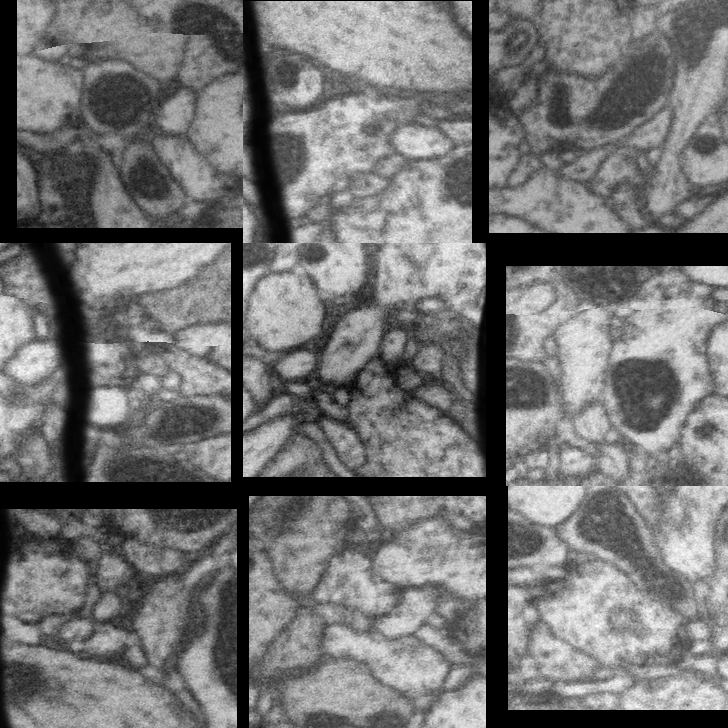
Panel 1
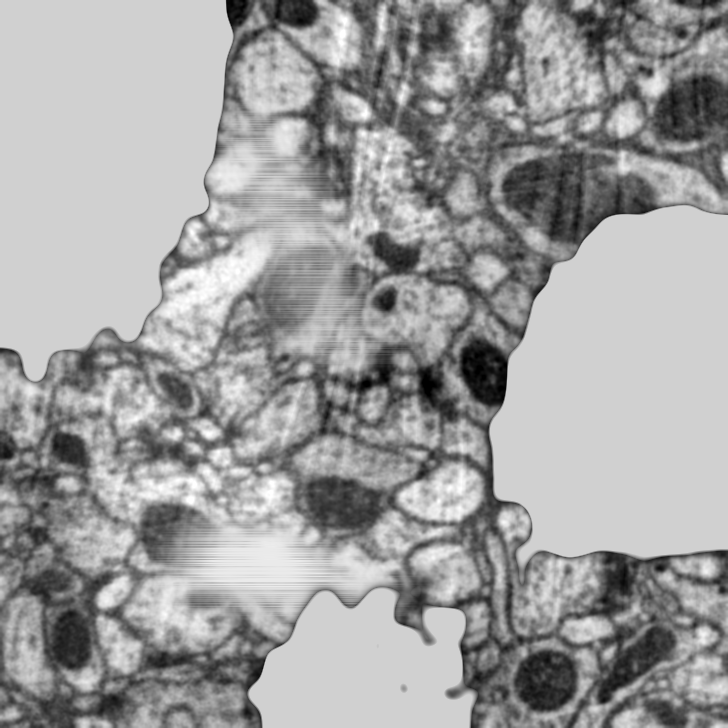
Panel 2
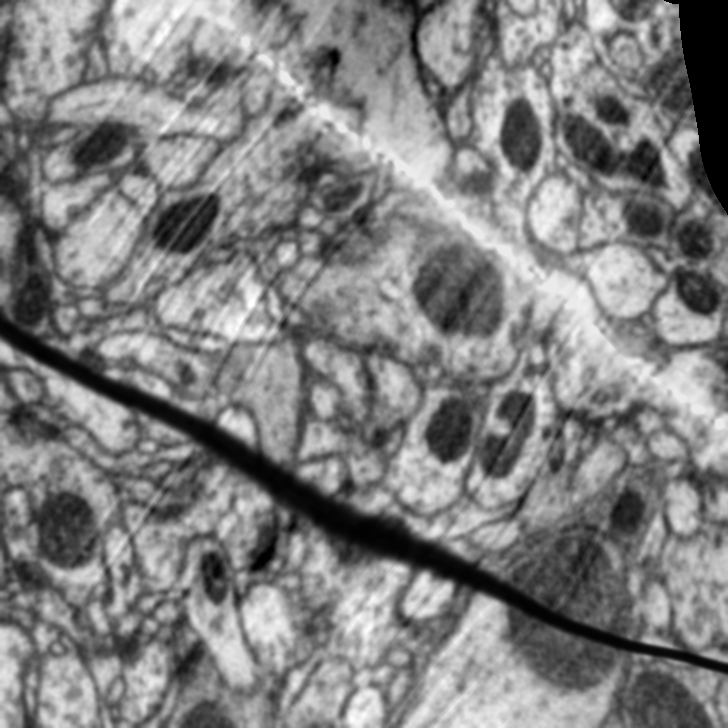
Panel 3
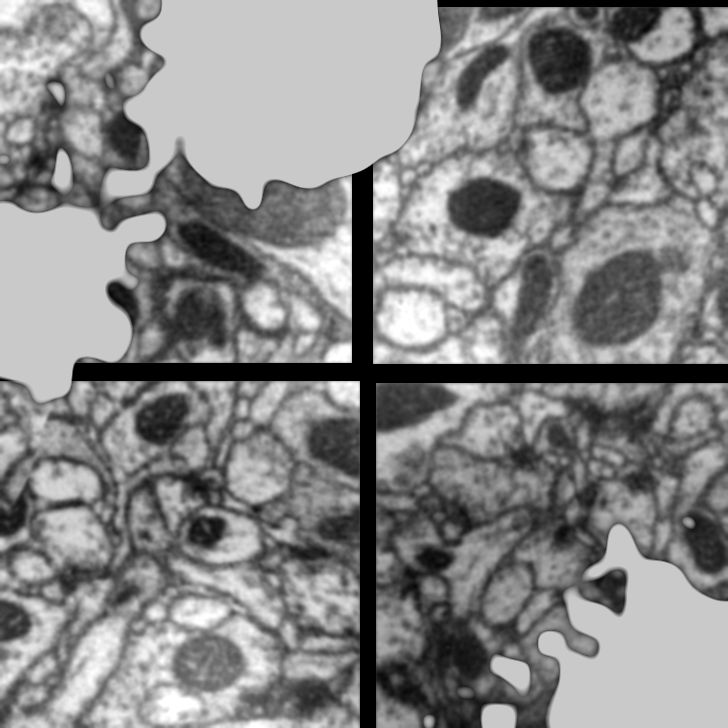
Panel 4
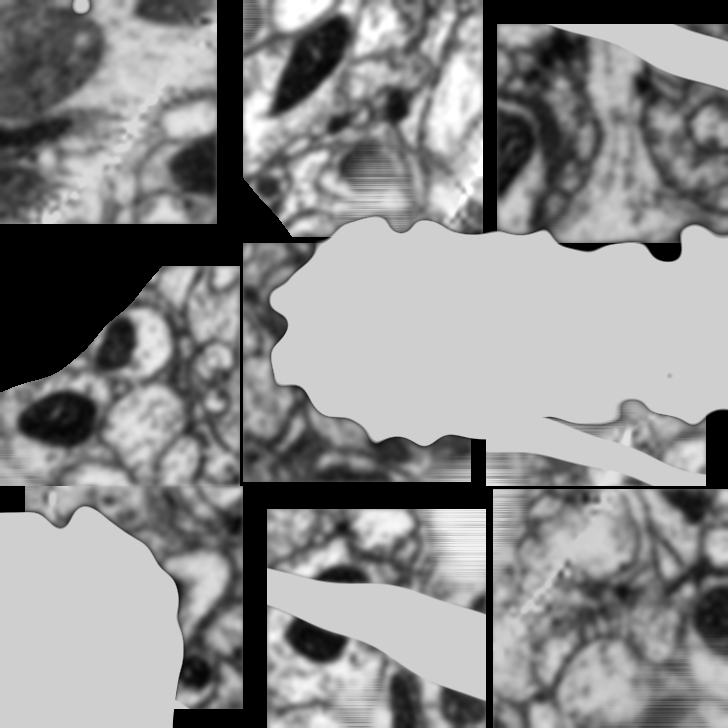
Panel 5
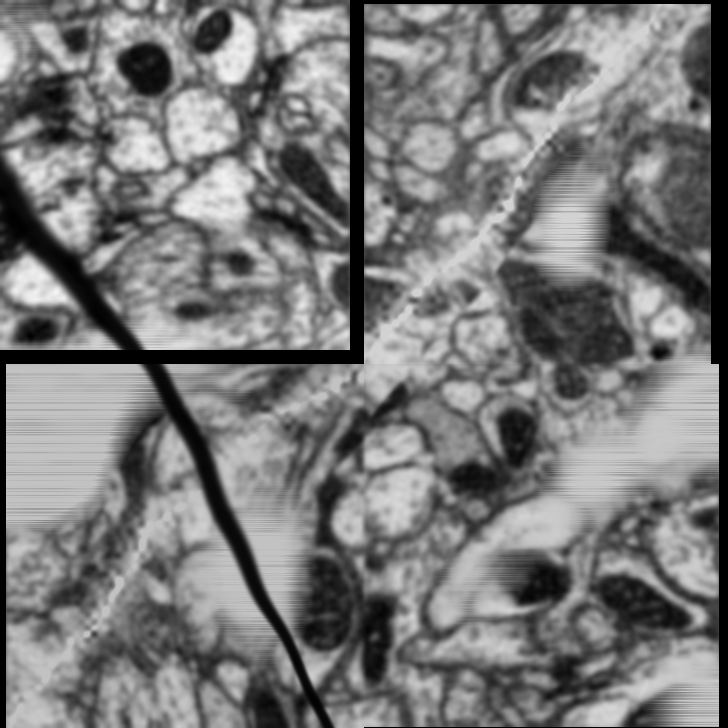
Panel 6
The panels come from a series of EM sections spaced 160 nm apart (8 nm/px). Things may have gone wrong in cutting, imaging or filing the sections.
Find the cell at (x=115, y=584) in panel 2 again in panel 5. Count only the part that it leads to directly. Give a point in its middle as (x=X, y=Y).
(x=551, y=656)

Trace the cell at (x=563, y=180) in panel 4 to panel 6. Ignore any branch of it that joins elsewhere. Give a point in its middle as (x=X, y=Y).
(x=135, y=147)

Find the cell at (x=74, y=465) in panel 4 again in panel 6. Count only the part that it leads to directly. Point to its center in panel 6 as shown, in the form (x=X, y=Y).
(x=392, y=444)

